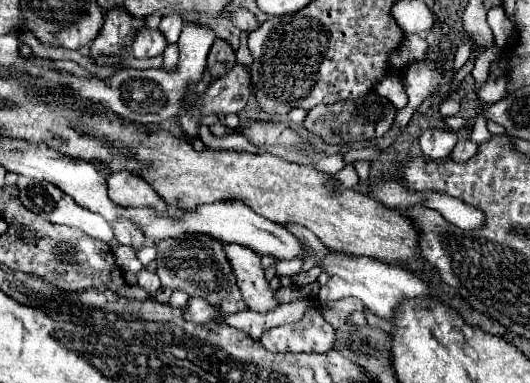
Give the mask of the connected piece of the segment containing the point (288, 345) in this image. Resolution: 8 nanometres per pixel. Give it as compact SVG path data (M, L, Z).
M312 307L300 323L272 327L262 333L260 343L268 351L306 351L326 353L334 347L334 329L322 319L320 309Z

